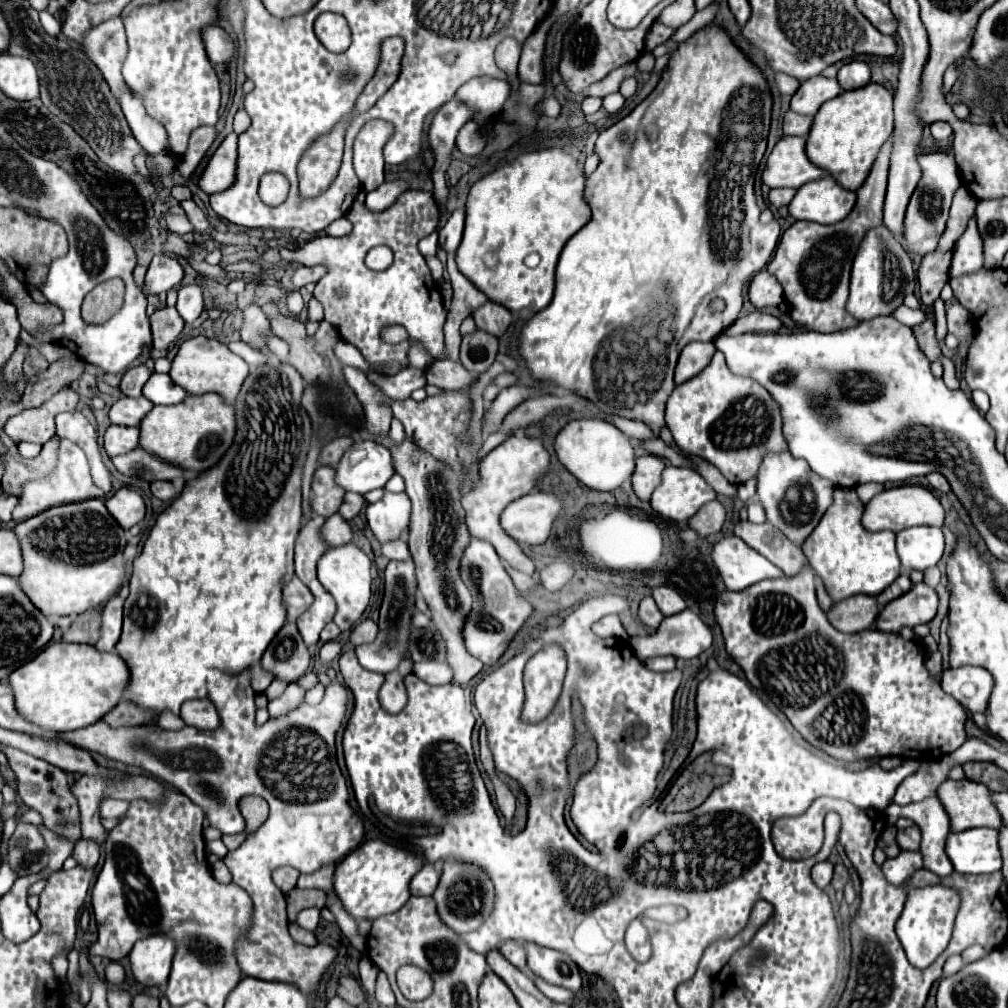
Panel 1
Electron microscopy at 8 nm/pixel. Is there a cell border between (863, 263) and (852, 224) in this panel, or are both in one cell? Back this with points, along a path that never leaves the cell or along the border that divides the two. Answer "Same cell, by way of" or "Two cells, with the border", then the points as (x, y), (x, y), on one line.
Two cells, with the border (859, 321), (850, 316), (850, 313), (846, 312), (845, 309), (849, 296), (852, 266), (864, 236), (870, 230), (883, 225)

